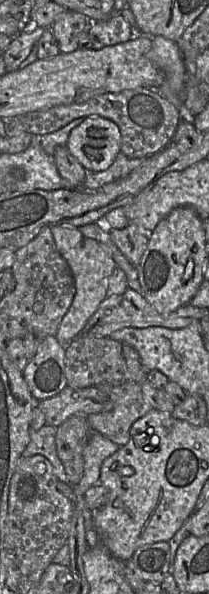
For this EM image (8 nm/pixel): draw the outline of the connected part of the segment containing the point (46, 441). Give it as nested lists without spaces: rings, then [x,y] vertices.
[[[47,424],[36,431],[30,428],[30,441],[25,450],[22,452],[22,457],[31,457],[33,455],[44,456],[53,466],[53,471],[56,477],[69,484],[64,466],[57,455],[56,433],[57,428]]]

